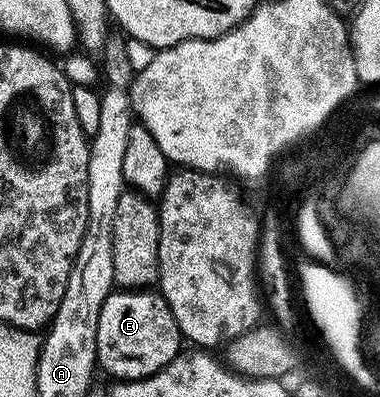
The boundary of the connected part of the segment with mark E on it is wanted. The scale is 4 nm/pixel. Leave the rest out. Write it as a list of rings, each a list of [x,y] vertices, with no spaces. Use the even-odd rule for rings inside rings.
[[[115,289],[105,299],[97,324],[98,368],[117,381],[133,381],[162,370],[182,350],[183,336],[170,306],[151,289]]]

